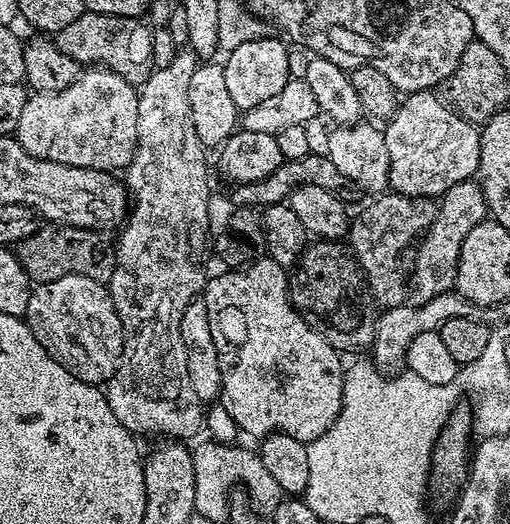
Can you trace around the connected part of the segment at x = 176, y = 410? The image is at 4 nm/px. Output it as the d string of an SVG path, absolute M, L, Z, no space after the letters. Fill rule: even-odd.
M178 51L181 52L170 63L162 67L160 64L139 87L137 148L123 175L131 196L131 210L120 228L121 240L115 243L115 273L111 273L107 284L115 313L119 313L123 325L123 353L121 366L109 378L107 394L111 413L115 413L134 436L165 435L161 437L189 441L197 430L202 430L203 404L187 374L187 353L183 349L183 337L179 337L179 325L183 321L183 309L202 294L207 282L205 238L209 235L209 167L205 164L207 149L199 141L199 133L195 133L191 101L187 101L187 85L191 85L191 73L195 73L199 60L194 51Z

